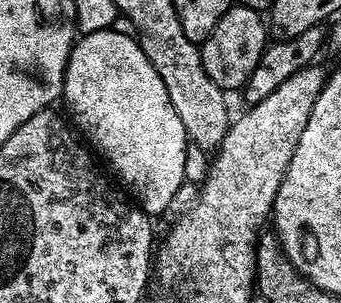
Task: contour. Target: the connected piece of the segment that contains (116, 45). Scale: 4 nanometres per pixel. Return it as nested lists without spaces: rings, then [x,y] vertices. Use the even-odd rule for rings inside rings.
[[[112,27],[93,31],[82,34],[76,40],[65,67],[61,101],[62,104],[67,104],[72,117],[70,120],[77,129],[79,124],[78,132],[86,138],[90,148],[111,164],[112,171],[119,176],[118,184],[124,190],[128,189],[126,192],[133,198],[134,204],[144,213],[156,215],[155,213],[165,212],[174,203],[179,188],[185,185],[185,159],[189,140],[185,125],[170,103],[165,84],[153,69],[145,51],[130,32],[118,33],[117,30],[118,28]]]

